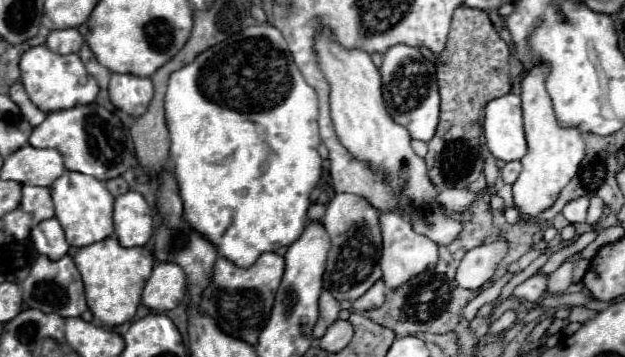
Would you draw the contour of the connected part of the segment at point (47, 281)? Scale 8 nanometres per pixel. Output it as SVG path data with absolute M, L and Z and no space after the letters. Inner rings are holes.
M40 255L36 259L30 275L22 283L22 293L24 293L24 303L28 307L40 309L44 313L54 313L54 309L56 309L56 313L60 317L80 317L88 309L82 277L70 255L64 255L58 261L52 261L46 255Z

